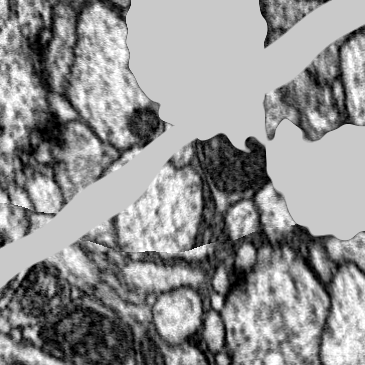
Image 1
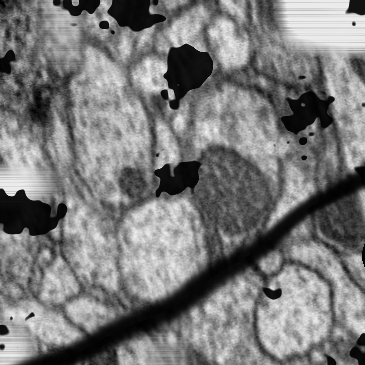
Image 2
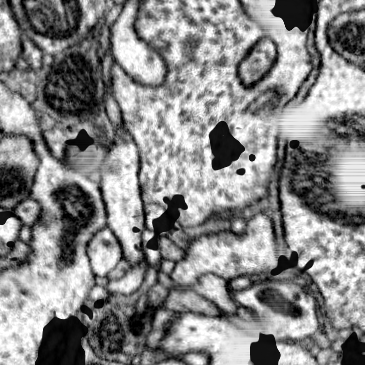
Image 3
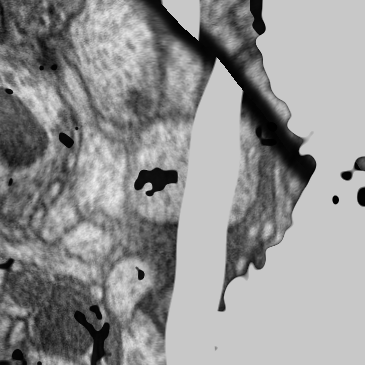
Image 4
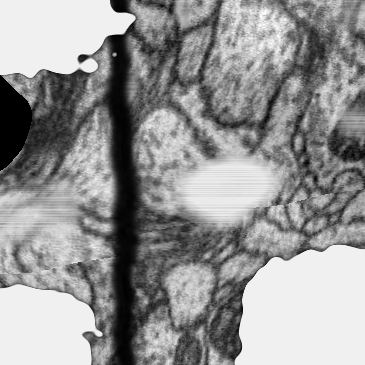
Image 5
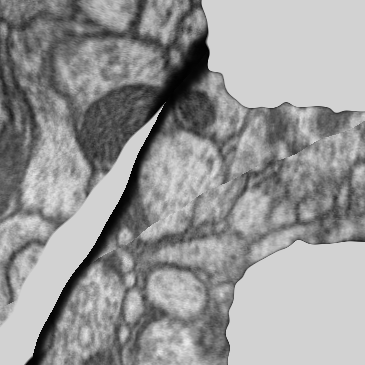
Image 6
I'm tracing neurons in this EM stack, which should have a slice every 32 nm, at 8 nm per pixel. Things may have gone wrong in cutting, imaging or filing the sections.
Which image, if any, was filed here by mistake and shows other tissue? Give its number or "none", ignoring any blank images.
3

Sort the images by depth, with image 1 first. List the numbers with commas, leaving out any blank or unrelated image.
1, 6, 2, 4, 5

